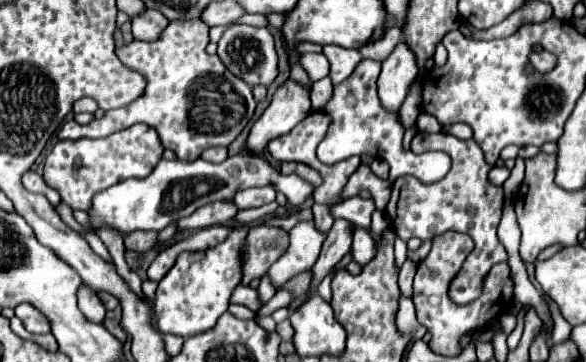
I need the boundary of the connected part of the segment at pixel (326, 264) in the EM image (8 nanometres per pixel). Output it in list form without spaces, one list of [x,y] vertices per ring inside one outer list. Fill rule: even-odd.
[[[338,218],[334,220],[326,240],[324,240],[324,246],[322,246],[322,252],[320,252],[320,258],[316,260],[316,264],[312,266],[312,274],[314,274],[314,280],[312,280],[312,292],[316,292],[320,280],[342,260],[344,254],[350,252],[352,248],[352,230],[354,230],[354,224],[350,220],[344,220],[344,218]]]

